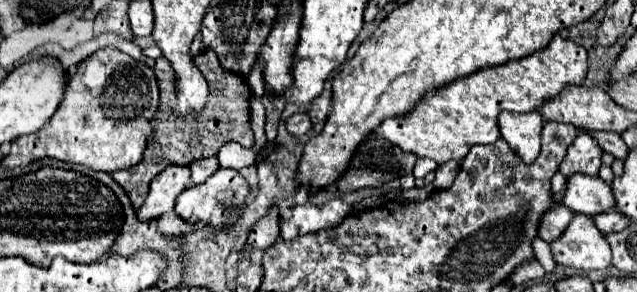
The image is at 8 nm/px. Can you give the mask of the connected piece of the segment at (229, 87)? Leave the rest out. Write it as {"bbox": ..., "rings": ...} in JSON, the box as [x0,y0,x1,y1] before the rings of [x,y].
{"bbox":[113,51,253,209],"rings":[[[203,51],[201,55],[195,57],[195,65],[199,71],[203,71],[207,83],[209,83],[209,103],[199,115],[191,117],[177,117],[173,115],[173,105],[175,105],[175,89],[173,89],[173,75],[171,67],[167,67],[167,61],[161,57],[155,63],[155,77],[159,85],[159,109],[155,117],[151,119],[153,133],[147,139],[147,147],[143,151],[141,163],[127,171],[117,171],[113,173],[113,181],[121,185],[121,189],[127,193],[133,209],[137,209],[143,199],[147,197],[147,187],[155,175],[159,175],[165,167],[169,165],[191,165],[193,161],[199,161],[203,157],[215,157],[219,149],[235,141],[243,147],[253,147],[253,129],[249,123],[249,99],[251,99],[251,89],[243,79],[235,79],[229,71],[223,71],[219,67],[219,59],[213,51]]]}

